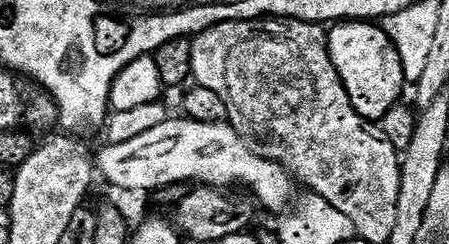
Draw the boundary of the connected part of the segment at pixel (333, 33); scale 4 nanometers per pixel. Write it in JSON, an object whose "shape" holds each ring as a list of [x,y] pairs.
{"shape":[[[342,21],[329,28],[328,42],[332,65],[336,65],[336,73],[340,73],[340,81],[356,113],[371,121],[381,121],[384,113],[388,113],[388,109],[392,109],[392,105],[396,105],[403,98],[402,86],[407,86],[408,83],[400,61],[400,53],[388,37],[388,33],[384,33],[381,26],[374,21]]]}

